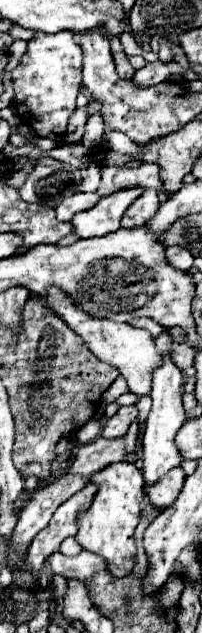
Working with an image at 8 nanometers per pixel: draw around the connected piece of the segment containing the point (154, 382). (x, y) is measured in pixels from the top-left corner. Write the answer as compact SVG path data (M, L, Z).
M163 329L161 335L155 337L155 347L161 355L161 365L153 371L153 379L151 379L153 407L149 411L145 431L143 431L143 441L141 441L143 443L145 483L155 483L163 475L167 475L169 469L179 467L181 461L183 461L177 447L175 447L175 443L173 443L173 437L177 435L177 431L185 423L185 411L183 411L183 405L181 405L181 371L171 359L171 345L173 345L173 337L171 337L169 329Z

